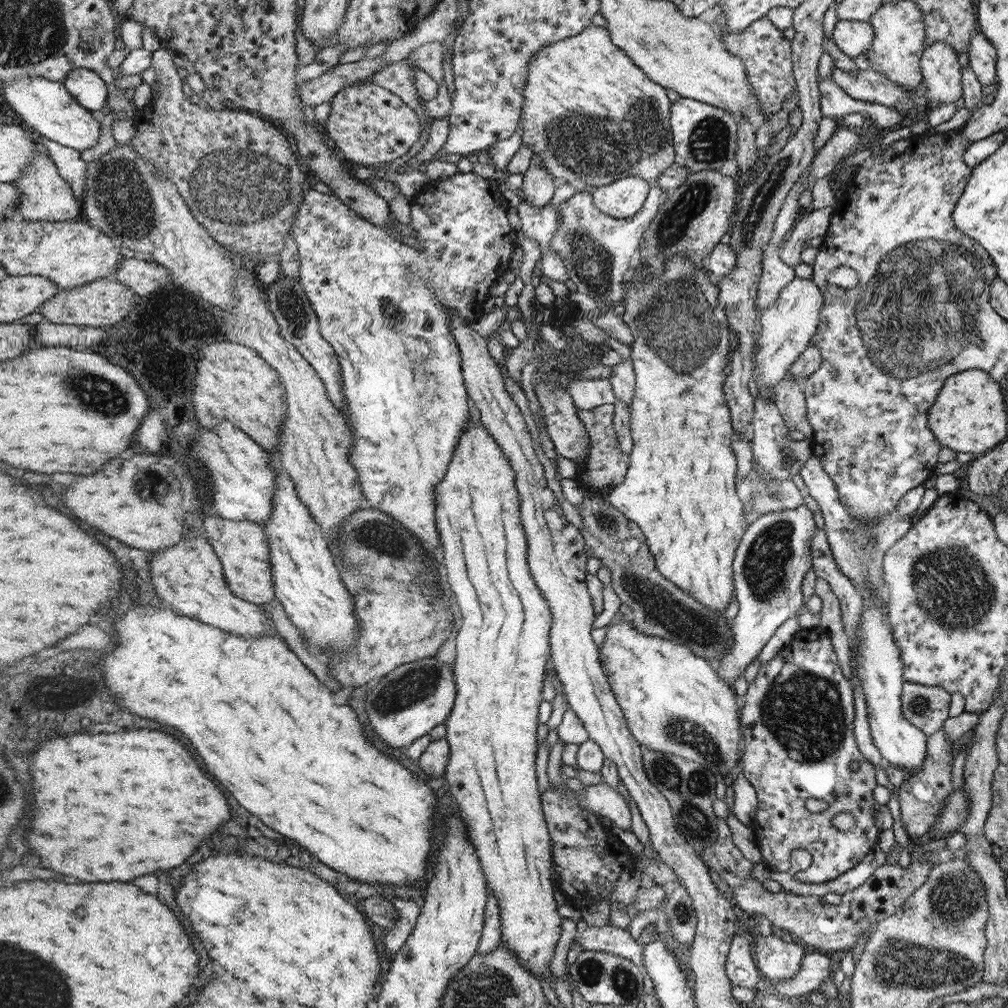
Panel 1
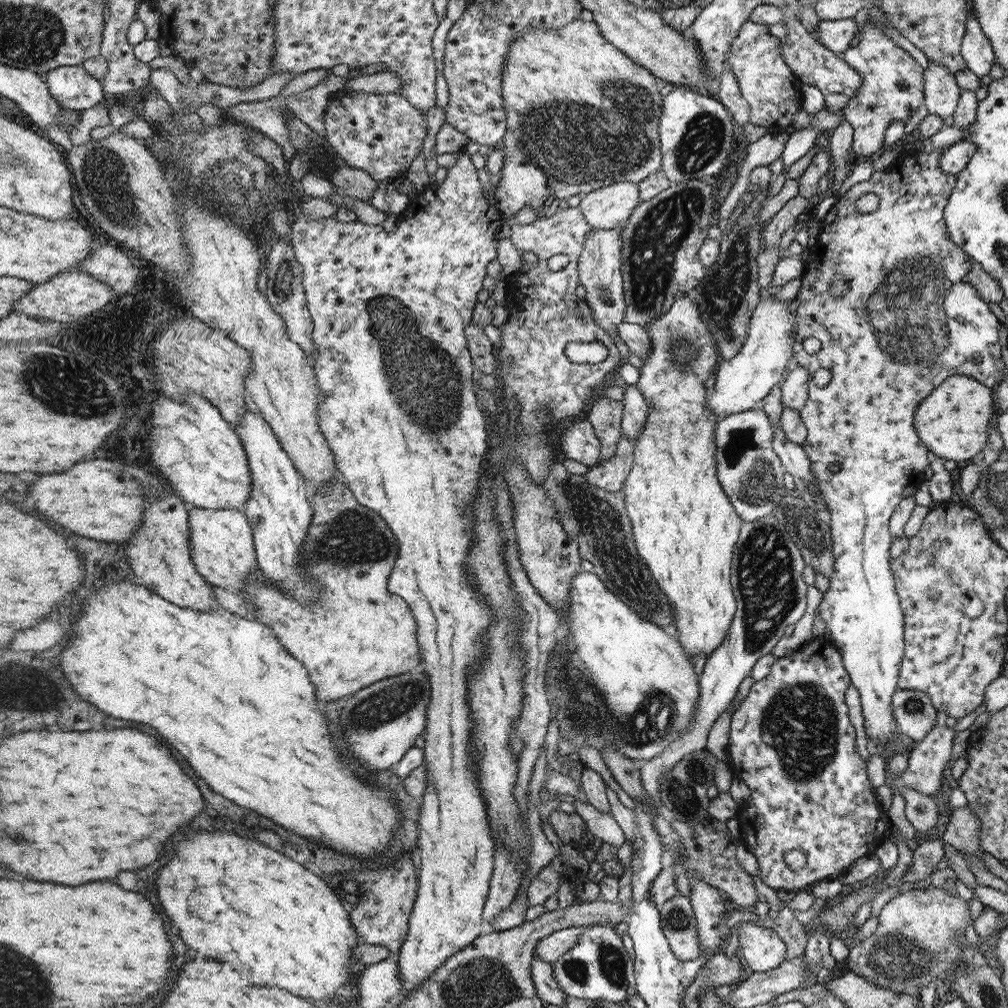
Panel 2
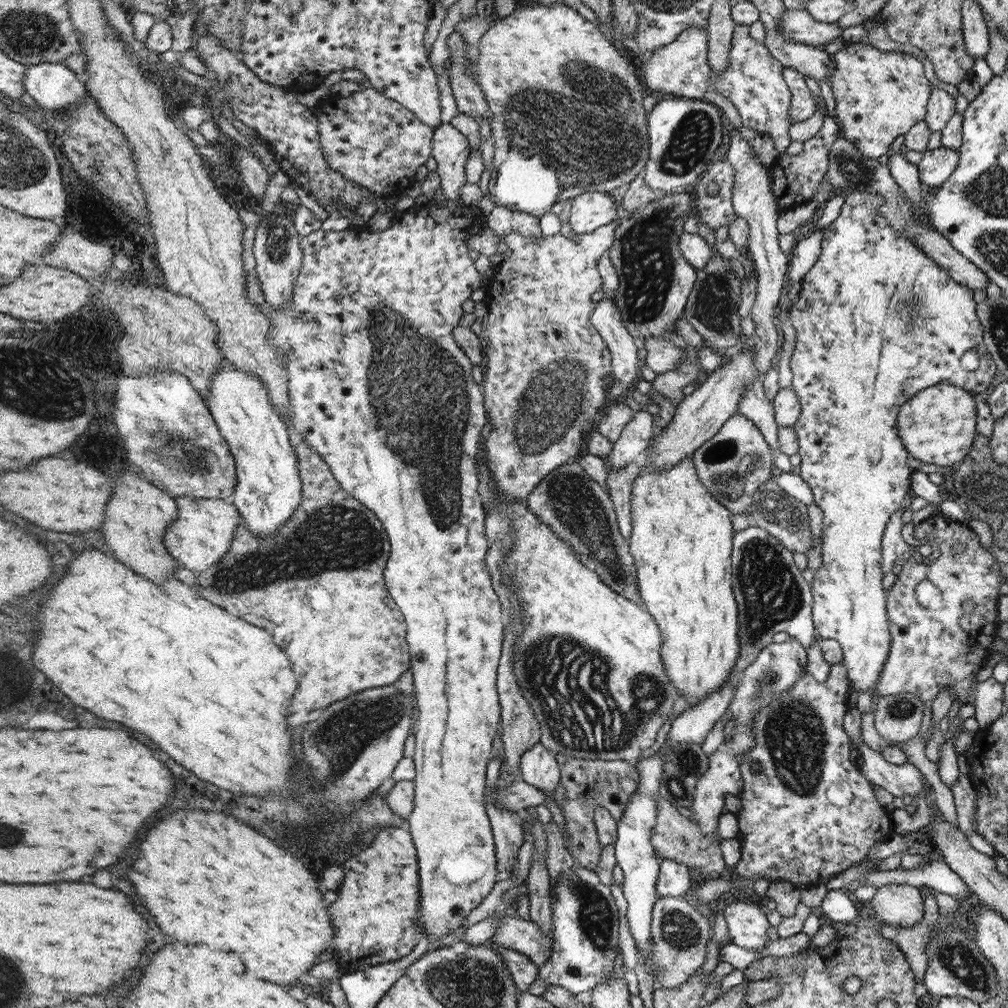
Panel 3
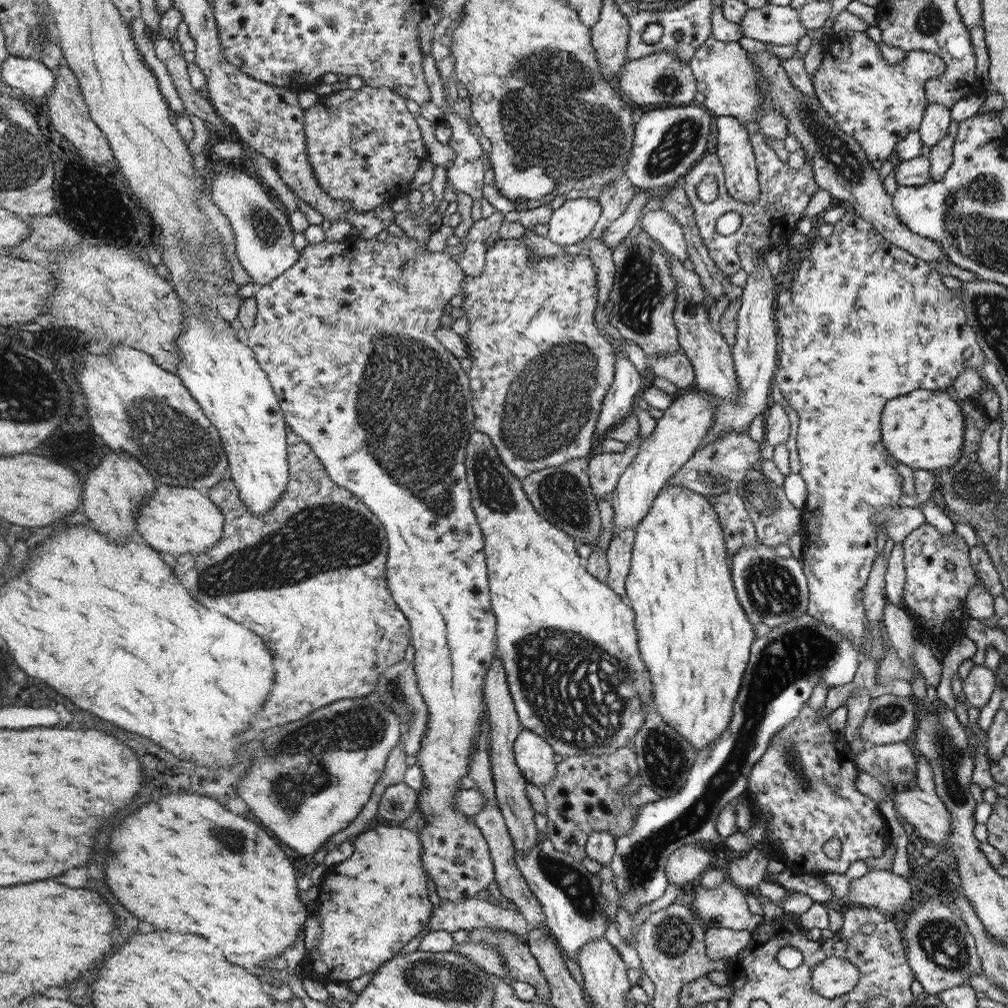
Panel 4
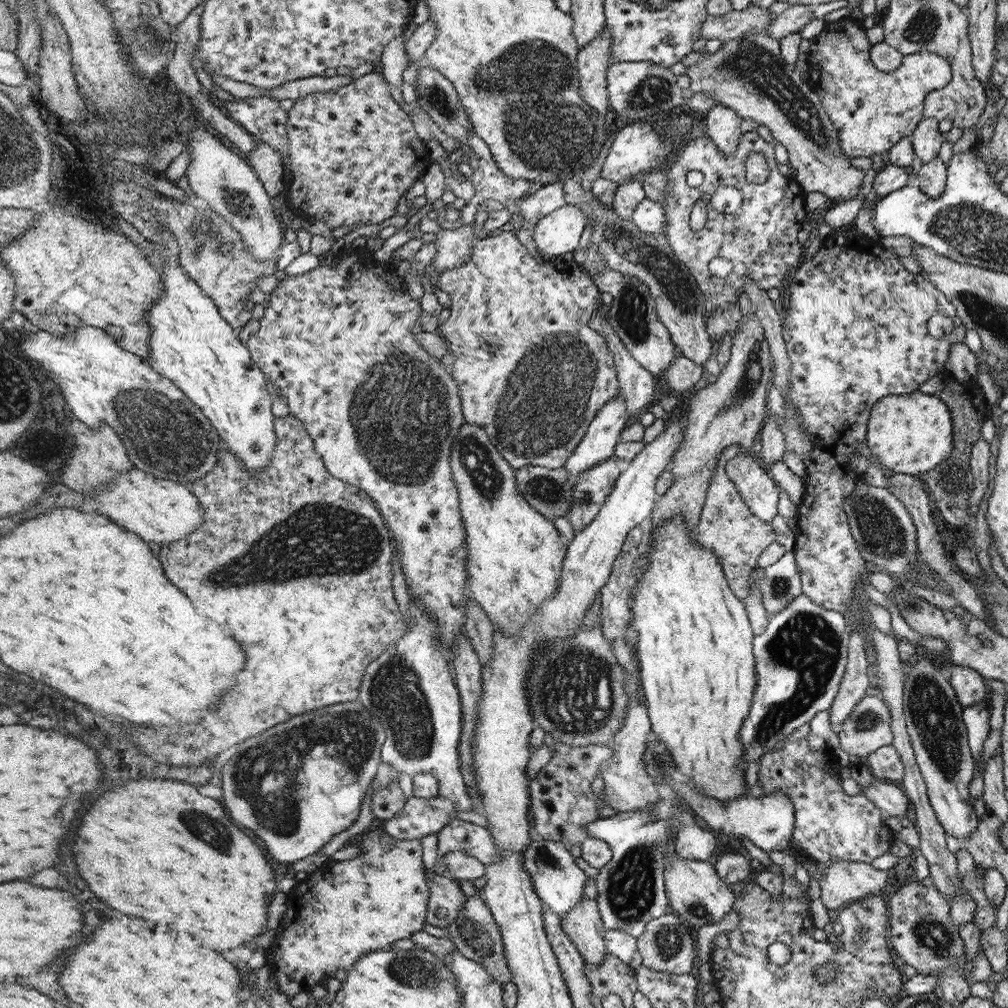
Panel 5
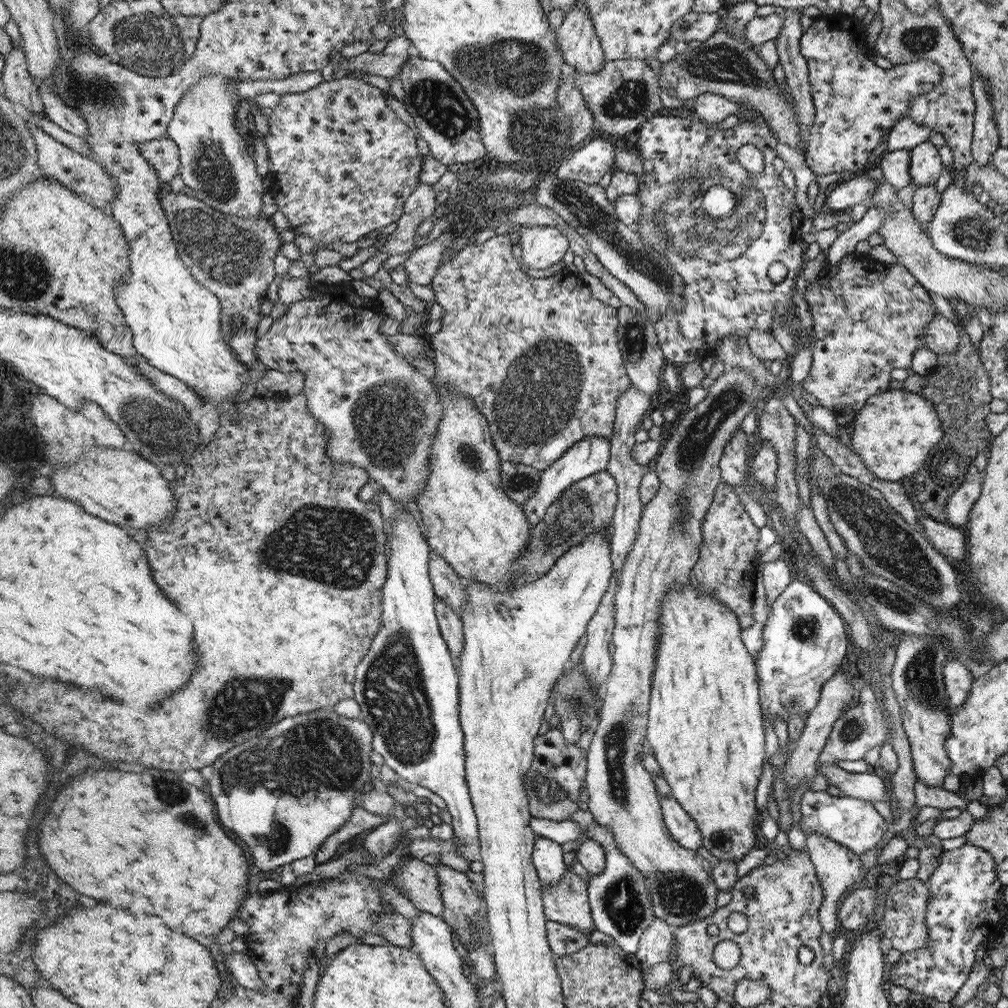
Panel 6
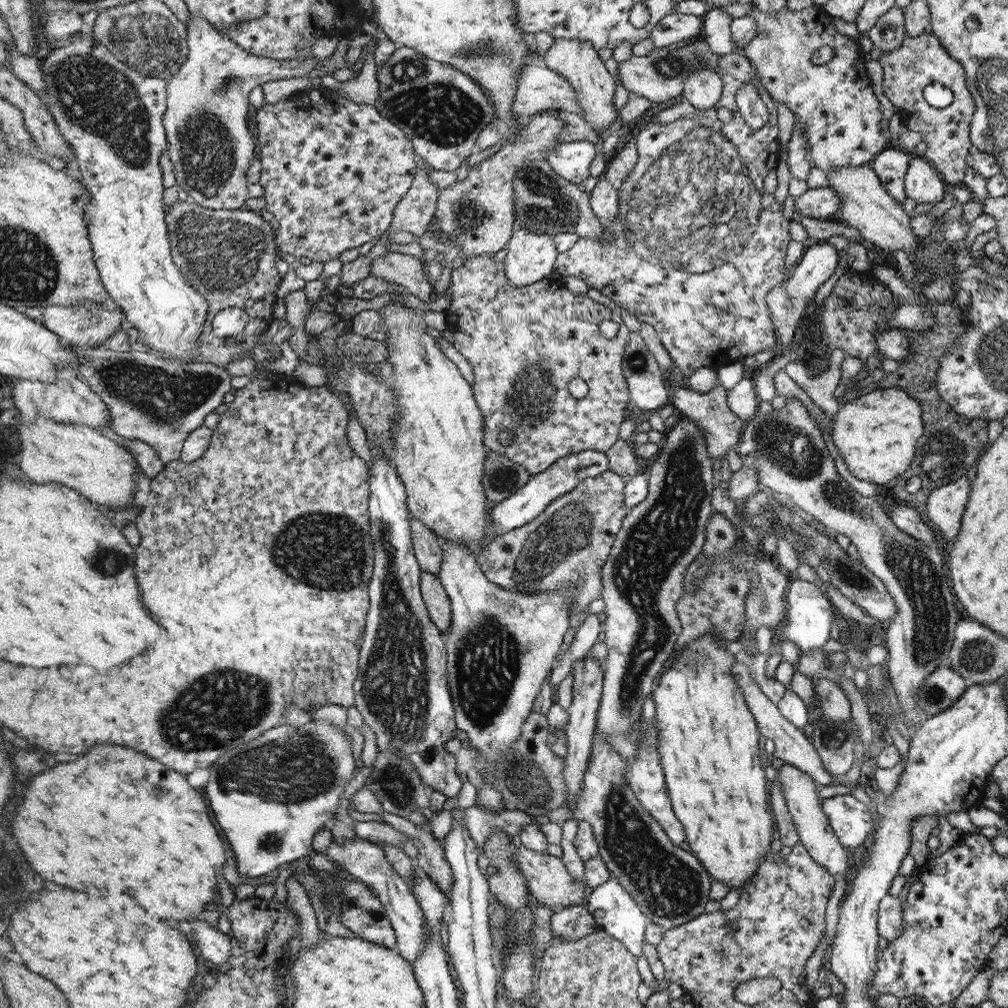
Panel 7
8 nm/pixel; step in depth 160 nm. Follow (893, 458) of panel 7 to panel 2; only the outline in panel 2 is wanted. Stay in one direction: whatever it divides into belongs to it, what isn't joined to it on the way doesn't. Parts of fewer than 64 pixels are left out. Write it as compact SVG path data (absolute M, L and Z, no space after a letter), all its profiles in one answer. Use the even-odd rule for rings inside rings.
M950 376L930 393L915 410L914 426L920 442L931 456L956 460L960 464L975 460L988 445L989 426L994 423L993 392L974 378Z

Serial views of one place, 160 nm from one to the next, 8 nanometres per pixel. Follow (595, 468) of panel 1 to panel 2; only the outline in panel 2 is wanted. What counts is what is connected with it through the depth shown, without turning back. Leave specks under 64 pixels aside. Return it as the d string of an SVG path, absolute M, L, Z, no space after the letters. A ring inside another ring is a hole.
M598 398L588 408L586 418L594 427L600 442L601 461L610 459L616 452L621 437L623 403L609 398Z

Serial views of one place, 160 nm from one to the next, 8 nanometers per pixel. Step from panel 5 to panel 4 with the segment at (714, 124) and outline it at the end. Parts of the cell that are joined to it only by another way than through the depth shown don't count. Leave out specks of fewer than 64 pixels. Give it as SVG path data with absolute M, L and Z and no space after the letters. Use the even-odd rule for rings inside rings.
M718 117L715 122L718 130L718 145L716 155L720 160L720 166L724 168L725 187L734 199L752 204L761 196L761 185L759 182L759 170L757 166L757 156L753 150L748 131L741 121L734 117Z

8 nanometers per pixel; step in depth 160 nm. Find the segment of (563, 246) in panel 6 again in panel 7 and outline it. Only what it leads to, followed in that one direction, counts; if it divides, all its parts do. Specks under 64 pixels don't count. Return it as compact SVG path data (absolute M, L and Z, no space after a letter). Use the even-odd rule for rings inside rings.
M516 229L507 248L505 273L516 288L534 284L555 270L559 252L550 235Z

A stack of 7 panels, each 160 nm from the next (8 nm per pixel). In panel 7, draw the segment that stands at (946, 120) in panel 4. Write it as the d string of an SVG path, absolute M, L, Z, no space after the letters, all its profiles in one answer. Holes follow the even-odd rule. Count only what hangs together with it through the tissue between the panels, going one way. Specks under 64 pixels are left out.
M911 155L909 159L909 173L905 176L905 194L916 204L936 204L946 195L947 184L930 161Z

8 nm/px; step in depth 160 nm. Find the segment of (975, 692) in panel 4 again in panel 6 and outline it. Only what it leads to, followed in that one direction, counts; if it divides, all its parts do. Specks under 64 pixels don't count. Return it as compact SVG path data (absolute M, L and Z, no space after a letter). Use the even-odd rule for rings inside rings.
M950 661L943 668L945 689L949 698L949 707L962 706L970 696L975 681L970 669L959 661Z

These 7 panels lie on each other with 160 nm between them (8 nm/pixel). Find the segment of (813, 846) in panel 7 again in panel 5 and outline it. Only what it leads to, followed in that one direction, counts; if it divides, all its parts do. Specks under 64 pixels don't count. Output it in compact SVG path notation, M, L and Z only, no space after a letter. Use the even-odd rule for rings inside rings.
M834 859L822 868L821 901L827 909L846 908L851 902L882 895L891 878L871 864Z

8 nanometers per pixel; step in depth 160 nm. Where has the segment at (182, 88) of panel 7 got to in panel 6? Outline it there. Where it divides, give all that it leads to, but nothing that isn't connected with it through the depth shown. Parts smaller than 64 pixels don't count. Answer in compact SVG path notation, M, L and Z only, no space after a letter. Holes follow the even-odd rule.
M396 37L388 41L385 49L380 53L369 53L366 51L350 59L345 58L338 63L334 59L329 60L330 66L333 66L334 72L340 69L350 70L350 76L353 76L356 70L363 70L369 75L383 76L384 78L399 77L404 63L409 59L412 50L411 40L406 37ZM220 74L202 76L199 82L191 86L181 102L174 109L174 117L169 122L167 132L179 148L181 158L181 170L186 191L202 202L207 202L210 207L222 211L227 215L239 216L239 218L256 218L262 212L262 178L256 174L252 156L248 156L247 142L234 128L236 108L242 97L235 90L235 78L226 78Z

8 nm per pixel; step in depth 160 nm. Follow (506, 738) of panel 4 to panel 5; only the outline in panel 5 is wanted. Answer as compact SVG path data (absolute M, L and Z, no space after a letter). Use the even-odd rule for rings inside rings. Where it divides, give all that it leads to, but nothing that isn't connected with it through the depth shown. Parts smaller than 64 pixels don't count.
M468 599L467 616L465 616L467 638L476 651L479 663L485 666L493 657L495 626L487 612L473 599Z

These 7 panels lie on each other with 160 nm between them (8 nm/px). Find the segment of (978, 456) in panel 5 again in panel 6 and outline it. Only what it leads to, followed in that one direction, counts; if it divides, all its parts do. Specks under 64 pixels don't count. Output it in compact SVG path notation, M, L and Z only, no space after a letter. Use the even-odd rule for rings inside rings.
M974 464L968 468L963 482L947 500L944 522L958 528L968 524L971 510L981 495L983 476L984 472L978 471Z

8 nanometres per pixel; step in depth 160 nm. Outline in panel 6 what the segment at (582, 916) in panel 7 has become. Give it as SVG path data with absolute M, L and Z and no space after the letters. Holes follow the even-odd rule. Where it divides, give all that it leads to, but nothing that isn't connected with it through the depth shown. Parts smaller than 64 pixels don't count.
M555 921L546 923L546 930L549 930L550 946L558 956L574 954L590 943L590 935Z

